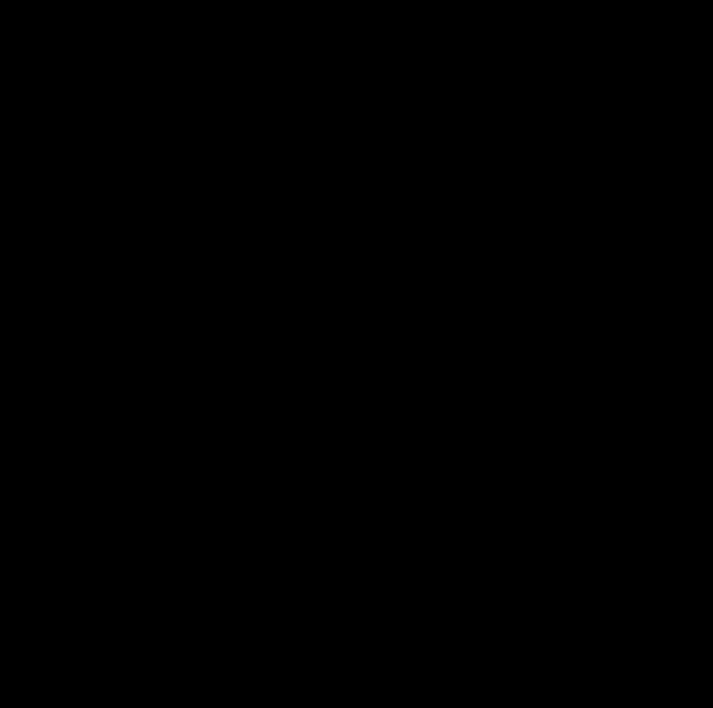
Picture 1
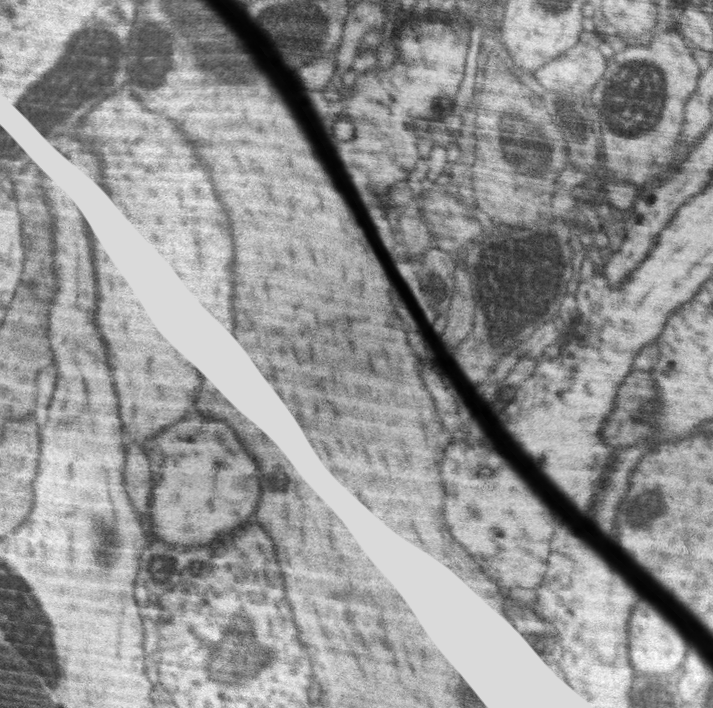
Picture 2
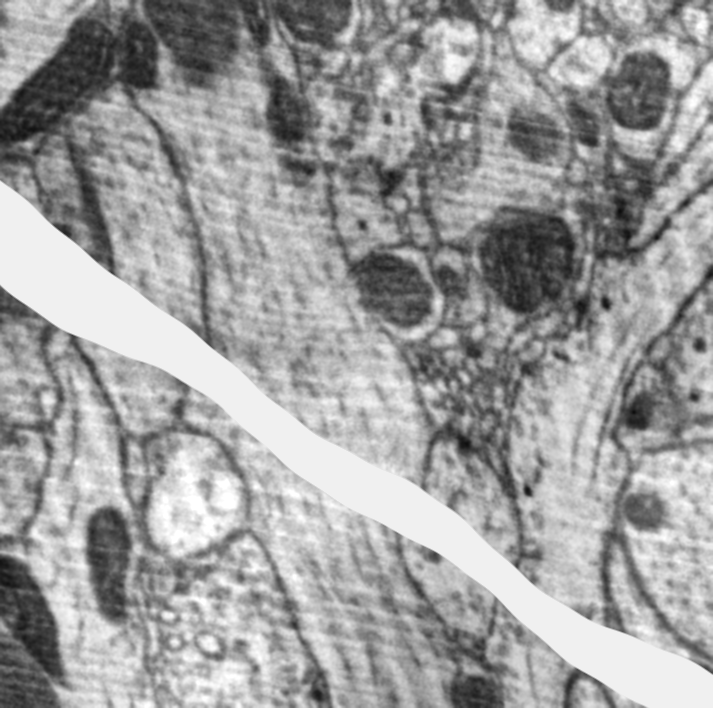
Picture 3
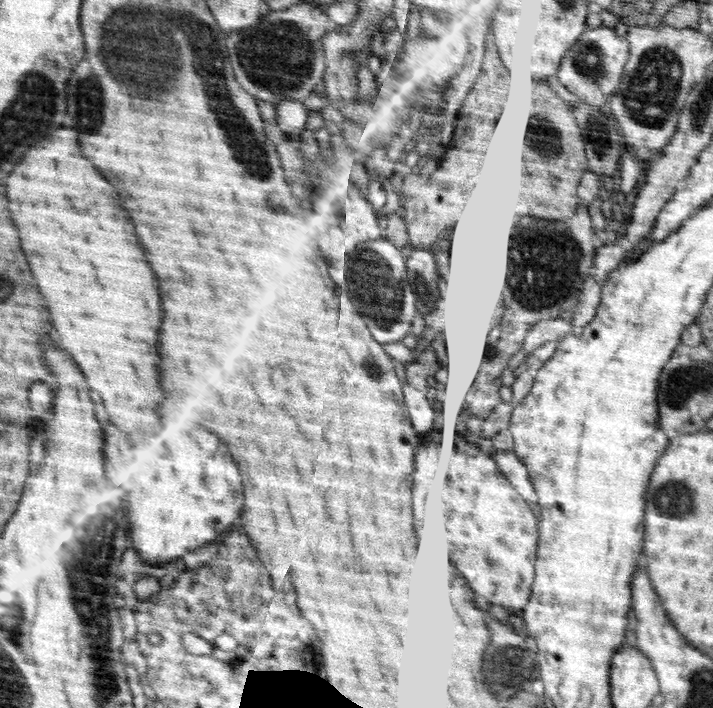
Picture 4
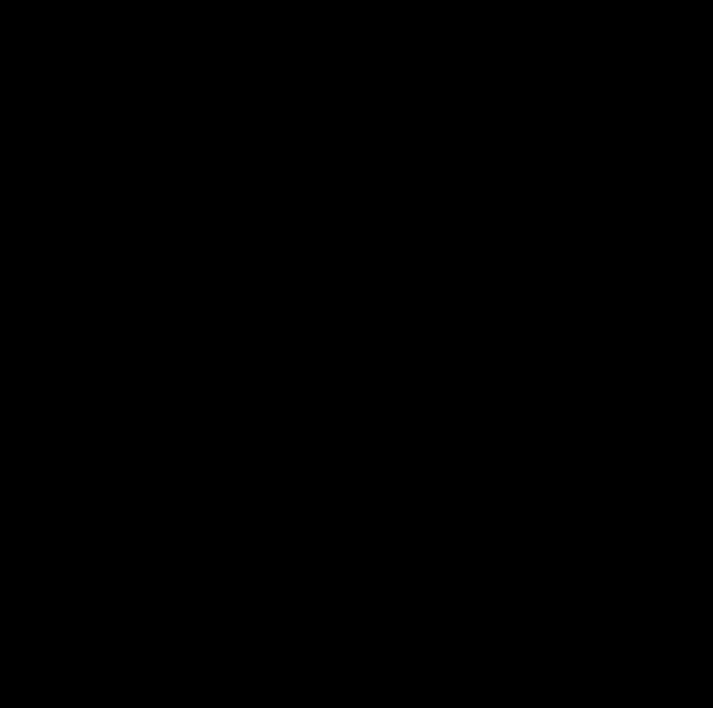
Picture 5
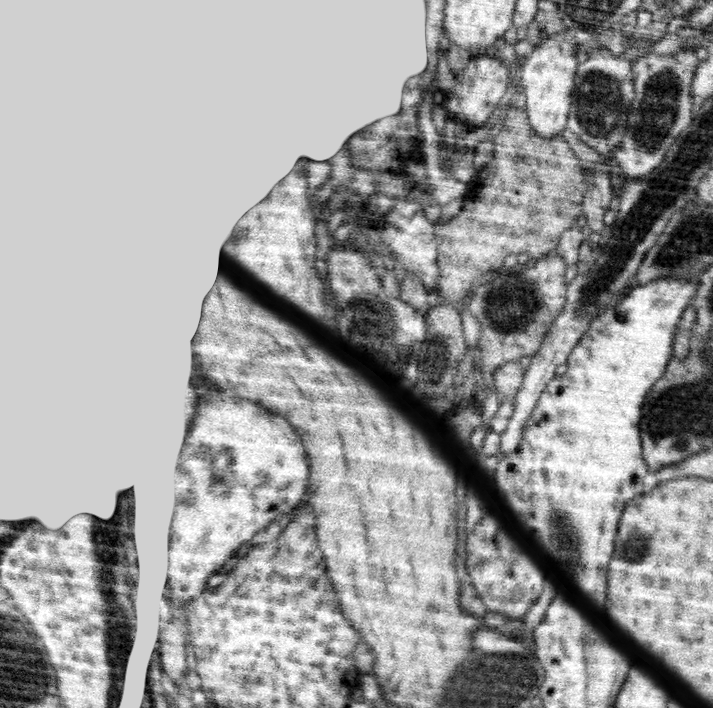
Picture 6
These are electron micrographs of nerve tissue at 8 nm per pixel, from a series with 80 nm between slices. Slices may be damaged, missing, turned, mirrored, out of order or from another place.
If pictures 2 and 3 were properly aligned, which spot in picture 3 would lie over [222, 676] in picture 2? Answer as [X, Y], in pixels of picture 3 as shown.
[226, 674]

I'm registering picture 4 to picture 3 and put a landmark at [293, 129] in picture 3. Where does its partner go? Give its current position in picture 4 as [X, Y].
[260, 171]

